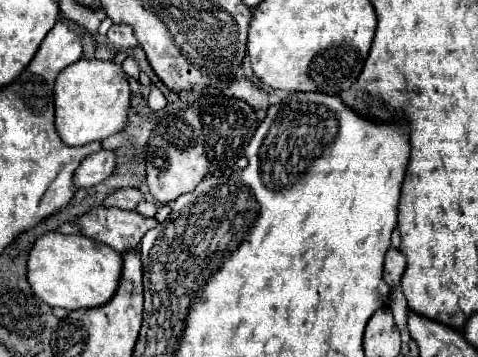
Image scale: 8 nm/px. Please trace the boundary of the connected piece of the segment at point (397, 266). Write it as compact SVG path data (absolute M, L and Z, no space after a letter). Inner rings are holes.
M390 248L386 254L386 264L384 264L384 280L390 288L396 288L402 280L402 274L406 270L406 258L400 250Z

